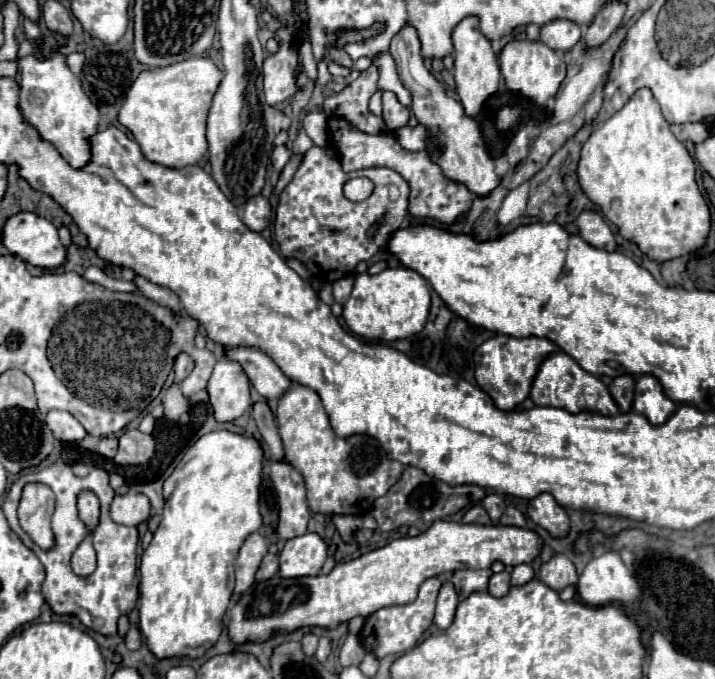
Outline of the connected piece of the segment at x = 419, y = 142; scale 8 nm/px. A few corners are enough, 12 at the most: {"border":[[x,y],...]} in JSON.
{"border":[[403,126],[395,132],[401,146],[417,152],[425,148],[423,126]]}

